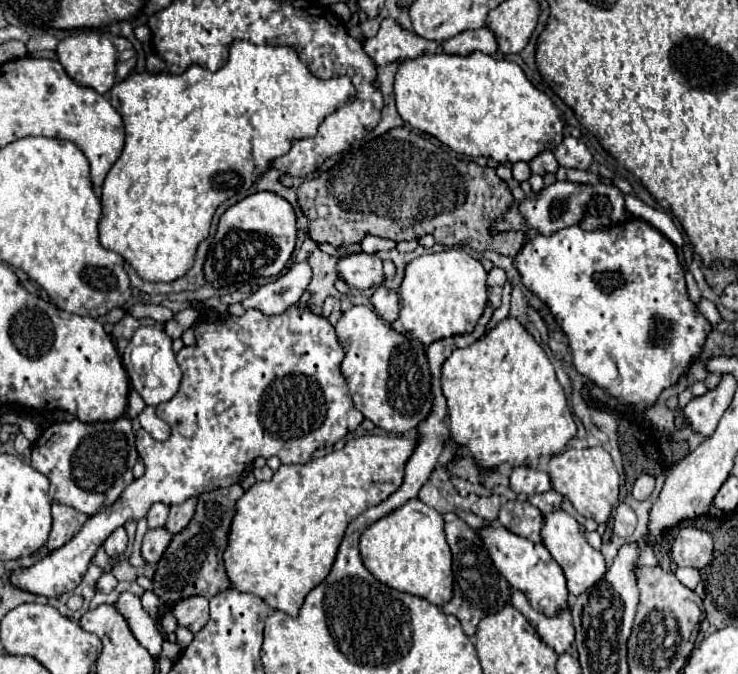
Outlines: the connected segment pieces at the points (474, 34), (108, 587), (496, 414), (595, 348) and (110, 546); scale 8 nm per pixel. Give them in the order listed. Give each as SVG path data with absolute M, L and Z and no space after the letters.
M482 27L482 29L458 33L456 37L444 41L444 53L468 55L468 53L474 53L474 51L482 51L486 55L496 55L498 53L496 33L488 27Z
M104 573L102 577L100 577L100 581L98 581L98 591L102 591L102 593L110 593L112 589L116 589L116 585L118 585L118 579L112 575L112 573Z
M506 317L470 347L456 349L442 365L440 385L448 403L450 437L468 447L484 469L494 469L504 461L516 467L530 465L538 457L552 457L576 435L576 423L550 359L516 317Z
M630 219L622 225L614 225L606 231L582 231L578 225L574 227L568 227L568 229L562 229L560 233L554 233L552 237L540 237L536 235L518 255L516 255L516 267L522 275L522 281L524 285L532 291L532 293L538 293L538 297L550 307L552 315L556 317L556 323L562 327L562 331L566 333L568 341L570 341L570 349L572 349L572 355L574 355L574 367L580 375L592 379L600 389L604 389L610 397L616 397L628 405L654 405L660 397L660 393L678 383L678 379L688 371L688 365L700 355L704 343L706 343L706 337L708 333L712 331L712 325L698 313L698 307L696 303L690 299L688 291L686 291L686 281L684 281L684 269L678 261L678 255L676 255L676 249L674 245L670 243L668 237L664 237L658 229L654 229L650 223L642 221L642 219Z
M118 527L106 541L104 541L104 551L108 553L108 557L118 557L124 553L126 549L126 543L128 543L128 537L126 537L126 531L124 527Z

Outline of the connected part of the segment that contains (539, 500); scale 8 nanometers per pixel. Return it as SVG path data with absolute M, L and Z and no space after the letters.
M554 489L546 491L546 493L540 493L540 495L532 495L528 497L528 501L538 507L542 513L550 513L552 509L558 509L560 507L560 501L562 501L562 495L556 493Z

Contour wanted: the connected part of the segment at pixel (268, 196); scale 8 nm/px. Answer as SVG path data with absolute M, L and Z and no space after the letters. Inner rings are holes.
M268 191L254 193L228 207L218 221L214 241L204 261L204 277L216 291L258 277L278 275L292 257L296 243L296 215L292 205Z

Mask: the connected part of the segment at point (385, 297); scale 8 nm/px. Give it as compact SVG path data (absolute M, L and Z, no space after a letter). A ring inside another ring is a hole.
M380 285L380 287L374 291L374 295L370 297L370 301L372 301L376 313L378 313L384 321L392 323L394 319L398 319L398 293L394 293L392 289L386 289L384 285Z

